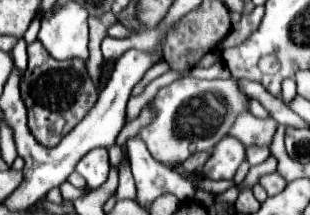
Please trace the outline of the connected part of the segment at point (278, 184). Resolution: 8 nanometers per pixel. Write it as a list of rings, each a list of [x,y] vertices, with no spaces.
[[[274,172],[270,173],[270,175],[262,175],[260,177],[260,185],[264,185],[268,195],[276,195],[276,193],[280,193],[286,187],[286,179]]]

